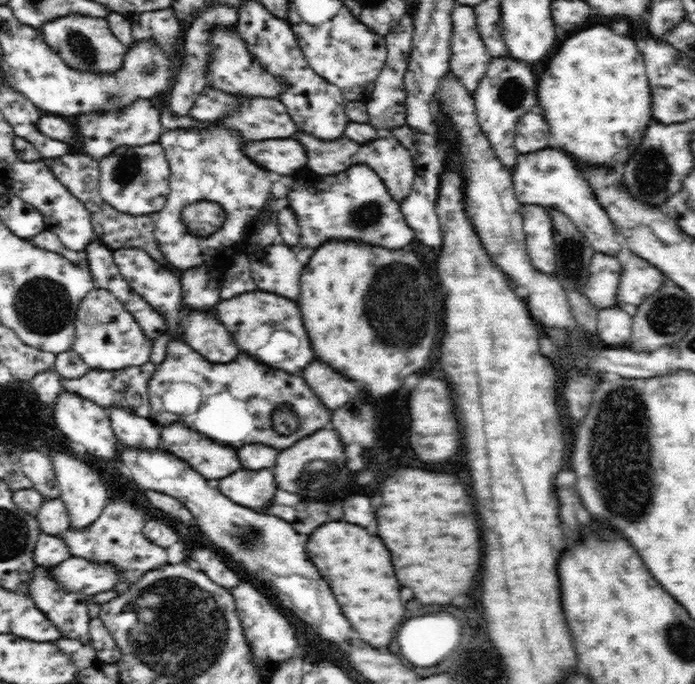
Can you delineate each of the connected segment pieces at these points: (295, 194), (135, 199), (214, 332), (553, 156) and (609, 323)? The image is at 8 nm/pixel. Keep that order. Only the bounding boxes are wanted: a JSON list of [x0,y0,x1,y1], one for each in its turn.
[[287,164,414,250],[99,143,170,216],[113,248,240,364],[512,148,622,257],[596,307,631,344]]

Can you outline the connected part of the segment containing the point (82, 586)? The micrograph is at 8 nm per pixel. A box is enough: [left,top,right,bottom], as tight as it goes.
[50,557,119,597]

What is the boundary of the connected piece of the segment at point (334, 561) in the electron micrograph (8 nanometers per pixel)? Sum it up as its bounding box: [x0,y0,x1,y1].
[308,522,404,648]

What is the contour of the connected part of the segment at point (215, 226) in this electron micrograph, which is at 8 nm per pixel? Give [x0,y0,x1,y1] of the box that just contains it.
[180,200,226,237]

